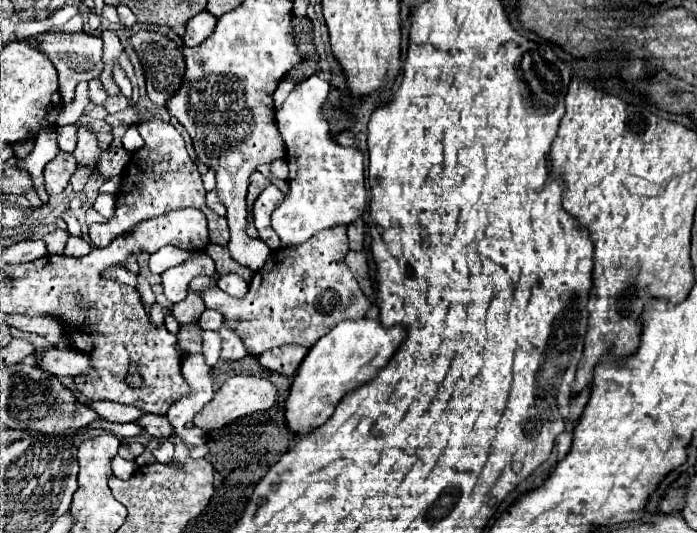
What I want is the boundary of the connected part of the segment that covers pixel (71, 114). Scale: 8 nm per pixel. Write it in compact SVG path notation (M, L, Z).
M79 82L76 86L76 100L63 106L56 121L57 127L62 127L77 122L88 105L88 94L86 94L86 82Z

